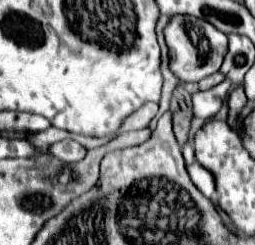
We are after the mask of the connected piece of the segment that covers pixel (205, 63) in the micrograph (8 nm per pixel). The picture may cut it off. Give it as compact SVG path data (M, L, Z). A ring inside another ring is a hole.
M176 16L170 20L170 24L164 30L168 48L170 48L170 70L182 80L182 82L200 82L202 78L218 72L226 52L228 52L228 38L220 30L216 30L210 22L192 18L192 16ZM196 34L196 48L194 48L194 38ZM196 50L196 52L194 52Z

